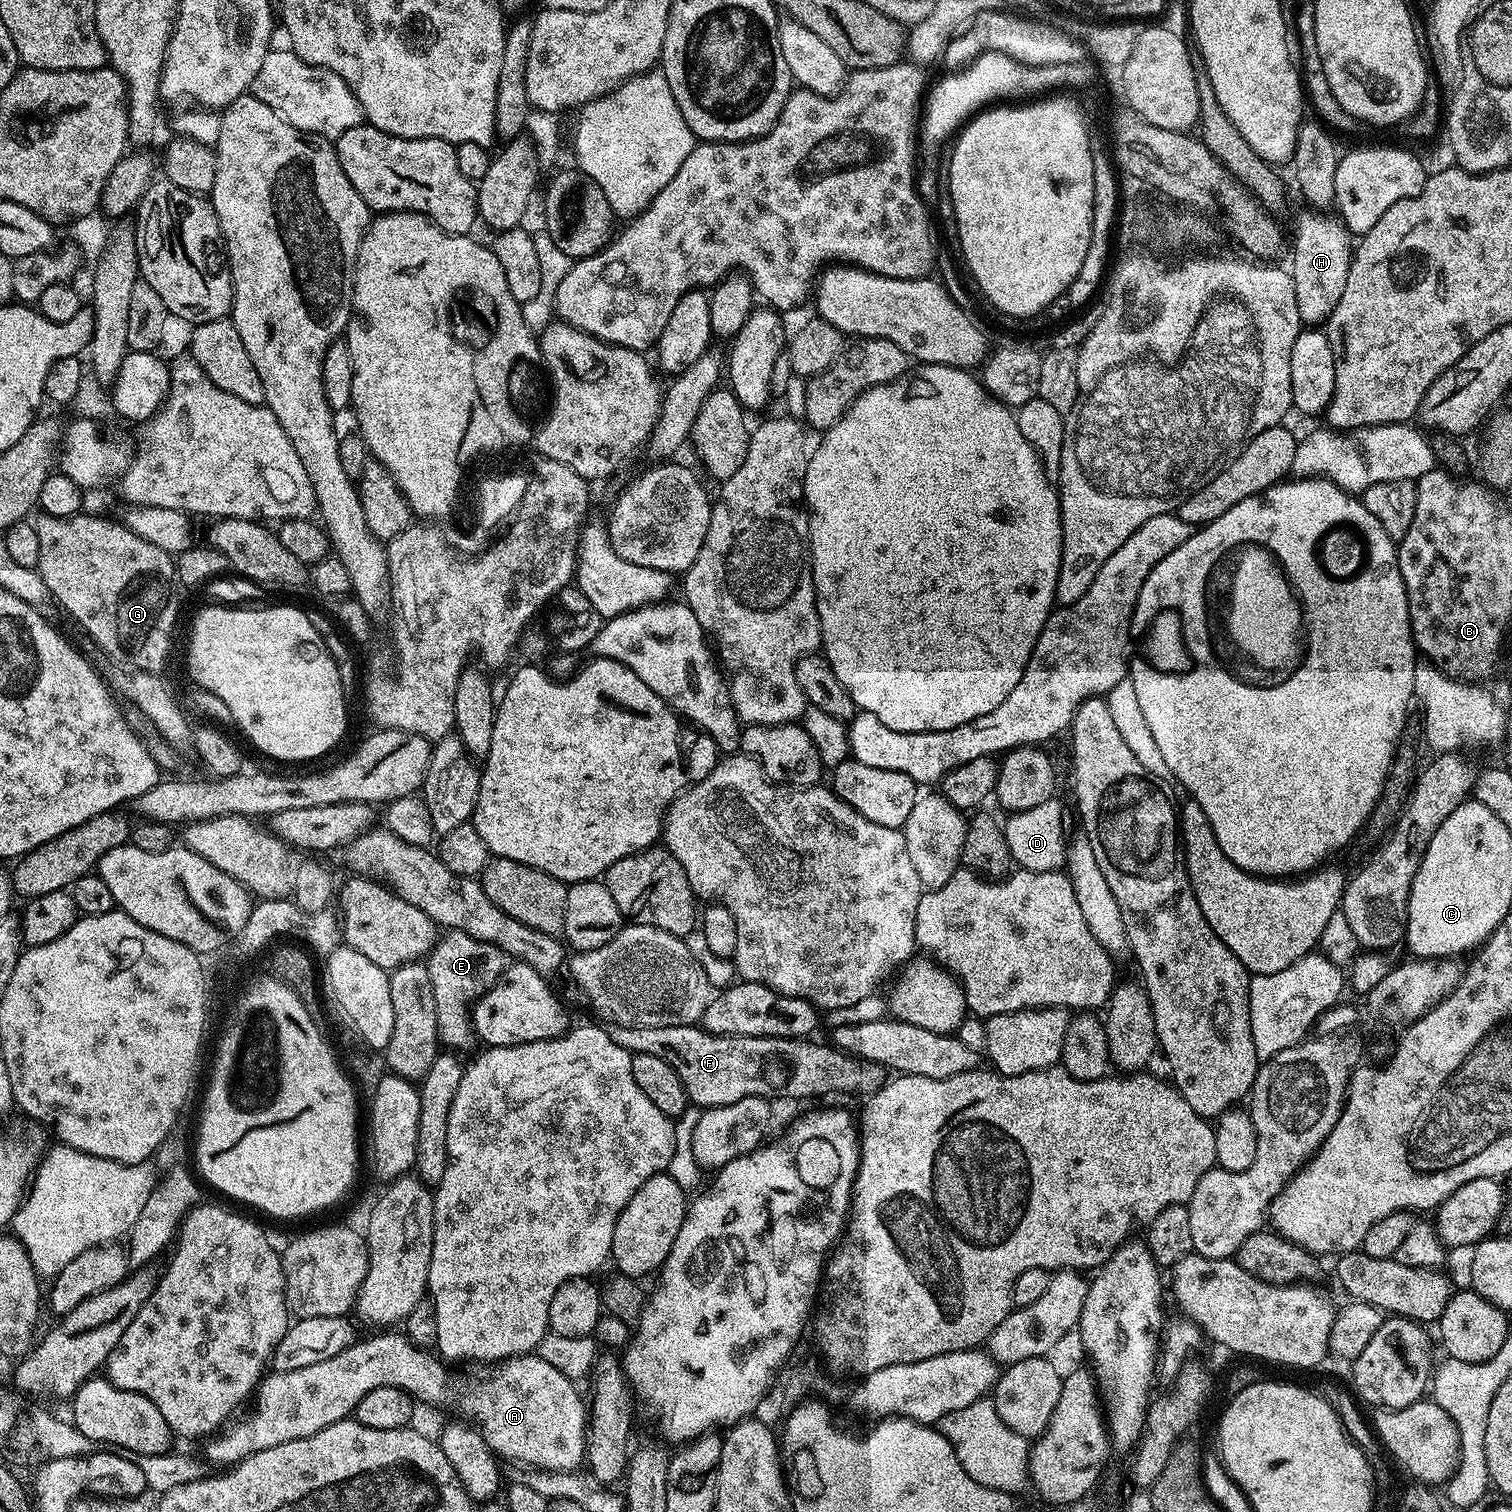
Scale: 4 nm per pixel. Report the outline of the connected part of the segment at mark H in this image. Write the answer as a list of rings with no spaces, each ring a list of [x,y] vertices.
[[[1308,210],[1296,216],[1296,237],[1291,237],[1292,268],[1290,275],[1294,282],[1294,298],[1298,302],[1298,314],[1308,326],[1320,326],[1338,306],[1342,290],[1346,286],[1346,274],[1350,274],[1350,262],[1354,251],[1354,237],[1335,215],[1327,216],[1324,210]]]

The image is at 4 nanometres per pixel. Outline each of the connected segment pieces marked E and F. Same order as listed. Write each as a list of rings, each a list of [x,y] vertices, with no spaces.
[[[448,930],[432,945],[426,957],[430,982],[434,986],[434,1006],[438,1014],[438,1034],[441,1045],[461,1050],[474,1040],[470,1019],[470,1002],[484,995],[503,977],[510,957],[499,944],[479,940],[470,933]]]
[[[683,1024],[682,1026],[642,1026],[641,1028],[621,1028],[619,1026],[611,1029],[614,1042],[618,1042],[618,1046],[622,1046],[626,1051],[633,1054],[655,1054],[657,1058],[662,1058],[662,1062],[666,1062],[670,1066],[674,1066],[674,1074],[678,1074],[678,1078],[682,1078],[682,1086],[686,1090],[689,1101],[693,1105],[697,1104],[697,1109],[717,1108],[718,1106],[730,1106],[730,1102],[742,1102],[742,1098],[750,1098],[751,1096],[762,1096],[765,1098],[773,1098],[772,1096],[789,1096],[792,1100],[808,1100],[811,1096],[824,1096],[827,1092],[864,1092],[868,1094],[877,1087],[876,1080],[877,1069],[873,1065],[846,1055],[844,1052],[837,1051],[836,1048],[829,1046],[827,1043],[815,1044],[812,1038],[789,1038],[786,1036],[719,1036],[713,1032],[705,1032],[703,1027],[696,1024]]]

